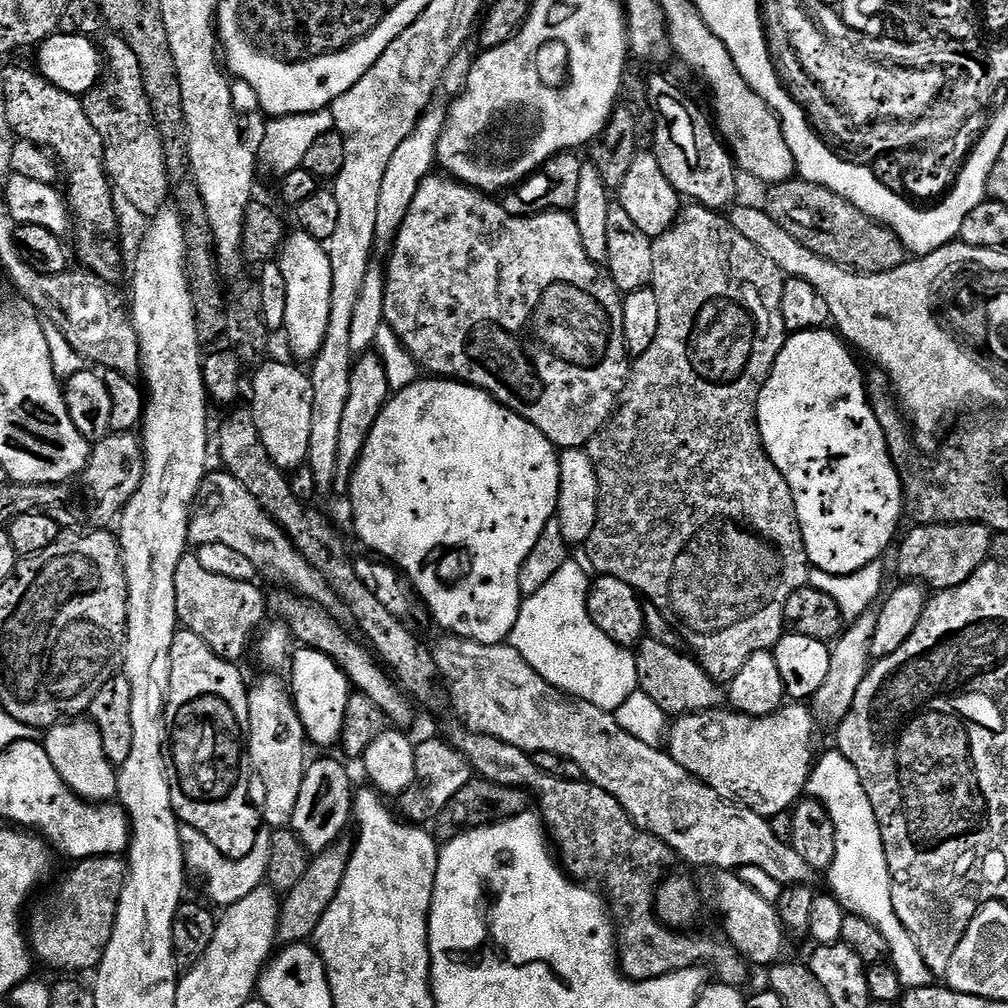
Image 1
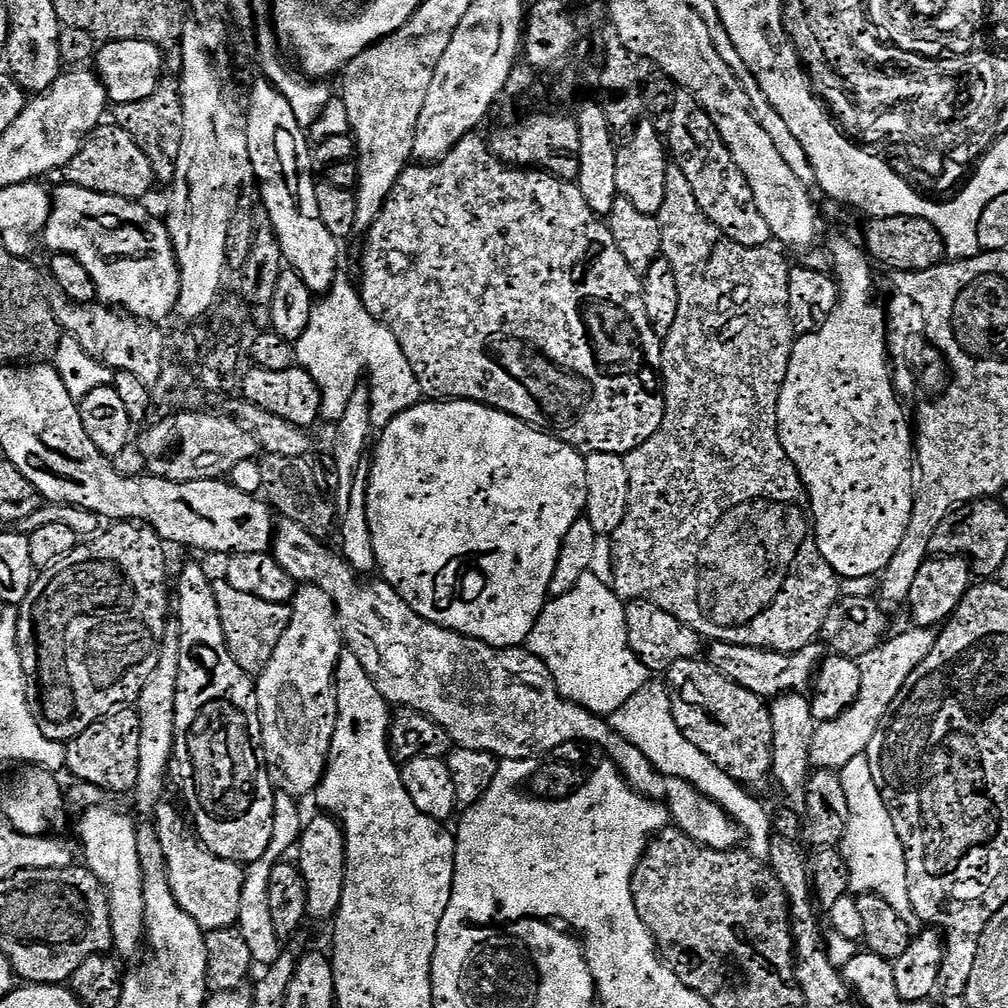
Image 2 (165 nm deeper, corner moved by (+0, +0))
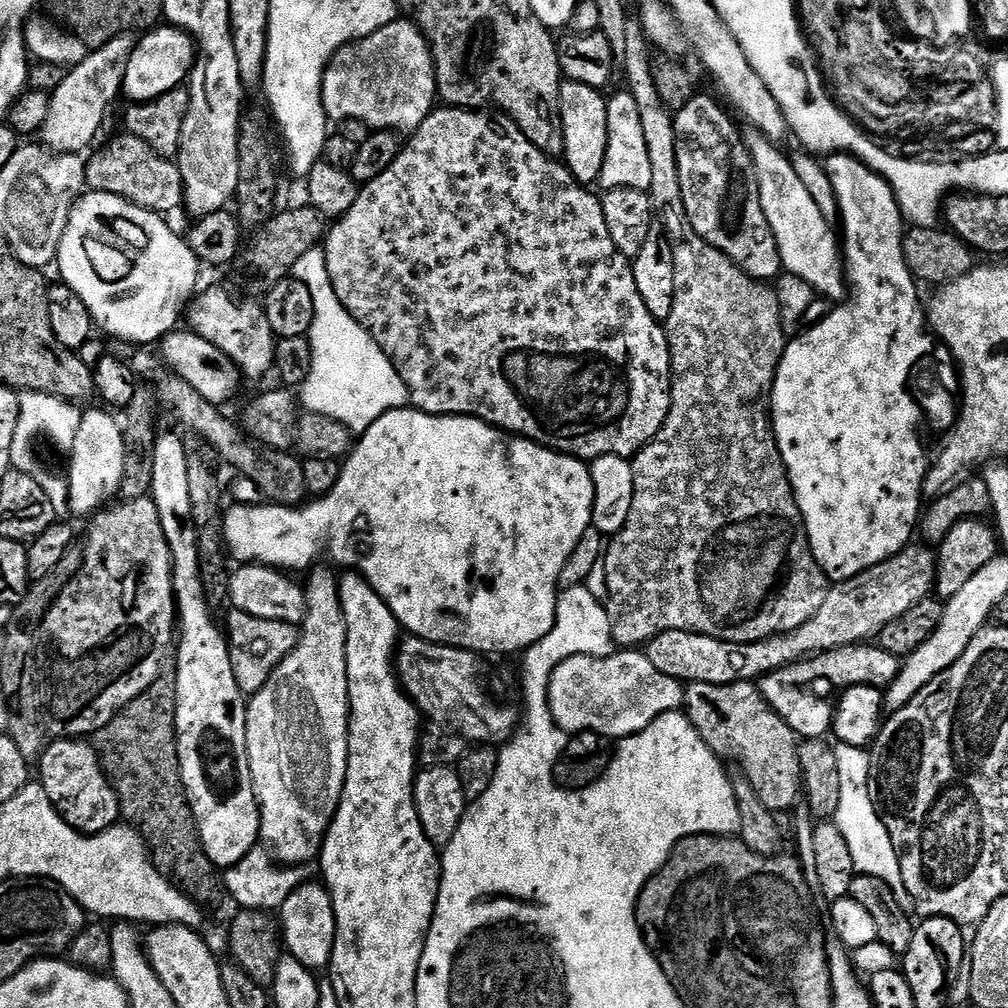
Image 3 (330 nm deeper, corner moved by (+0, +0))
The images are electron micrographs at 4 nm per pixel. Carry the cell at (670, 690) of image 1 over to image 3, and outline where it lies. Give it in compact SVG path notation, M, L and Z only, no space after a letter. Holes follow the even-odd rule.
M755 683L693 684L686 692L686 715L717 756L725 761L737 760L748 771L748 776L755 785L755 793L760 795L769 810L775 814L782 814L787 808L795 809L801 803L802 785L805 783L800 764L801 741L796 731L768 704Z

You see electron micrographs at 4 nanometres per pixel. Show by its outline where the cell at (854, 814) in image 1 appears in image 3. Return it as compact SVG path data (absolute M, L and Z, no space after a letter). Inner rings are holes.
M844 748L839 751L839 766L851 779L844 778L840 781L839 804L834 823L842 830L850 846L857 873L882 878L888 887L894 888L903 881L899 849L895 837L889 832L887 821L880 815L873 791L871 794L868 788L870 760L866 753L868 752L862 748Z

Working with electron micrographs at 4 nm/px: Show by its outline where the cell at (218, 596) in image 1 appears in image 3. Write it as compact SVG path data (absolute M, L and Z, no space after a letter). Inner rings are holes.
M237 610L230 611L226 637L232 669L236 675L238 686L246 697L255 696L262 686L272 677L272 672L279 666L300 641L301 629L295 624L284 621L268 621L266 618L252 617L248 613Z

